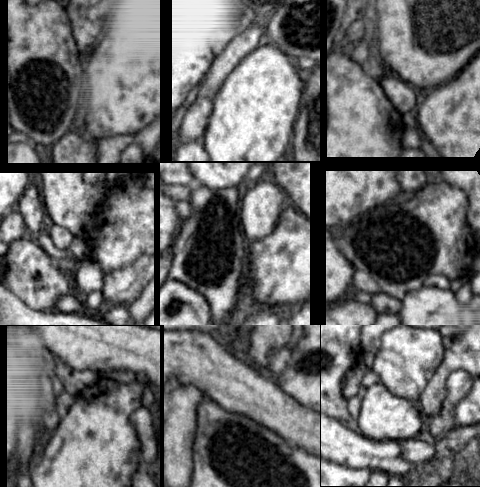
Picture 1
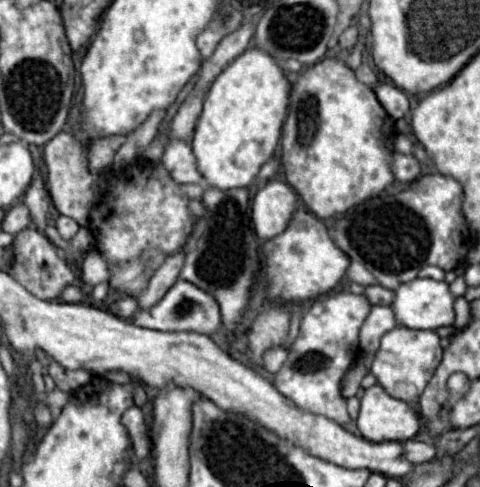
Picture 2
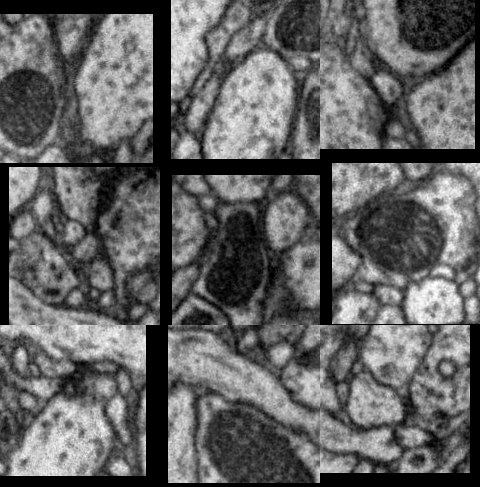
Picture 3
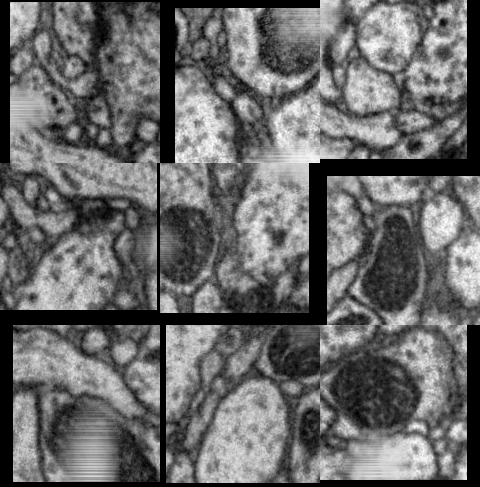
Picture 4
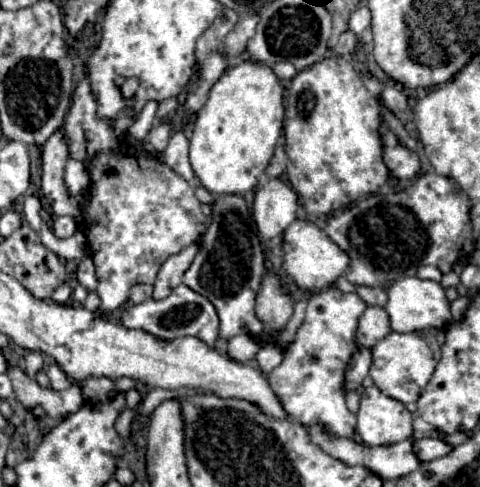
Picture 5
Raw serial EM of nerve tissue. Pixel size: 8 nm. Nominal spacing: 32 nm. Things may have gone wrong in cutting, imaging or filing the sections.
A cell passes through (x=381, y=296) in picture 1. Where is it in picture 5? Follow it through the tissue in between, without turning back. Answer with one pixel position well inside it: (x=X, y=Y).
(x=372, y=296)

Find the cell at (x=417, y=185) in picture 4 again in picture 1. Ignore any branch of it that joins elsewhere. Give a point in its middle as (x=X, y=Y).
(x=253, y=113)

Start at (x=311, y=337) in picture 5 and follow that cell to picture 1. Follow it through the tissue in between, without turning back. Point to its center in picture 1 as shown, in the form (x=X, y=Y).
(x=328, y=349)

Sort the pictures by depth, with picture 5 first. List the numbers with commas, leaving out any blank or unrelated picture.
5, 4, 3, 2, 1

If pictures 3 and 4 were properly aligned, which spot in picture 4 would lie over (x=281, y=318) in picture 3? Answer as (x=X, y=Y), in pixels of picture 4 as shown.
(x=436, y=318)

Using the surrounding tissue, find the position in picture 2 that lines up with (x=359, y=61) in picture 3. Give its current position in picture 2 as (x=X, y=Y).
(x=365, y=75)

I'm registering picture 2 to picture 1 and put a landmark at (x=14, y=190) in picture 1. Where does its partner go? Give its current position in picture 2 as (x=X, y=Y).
(x=21, y=180)

